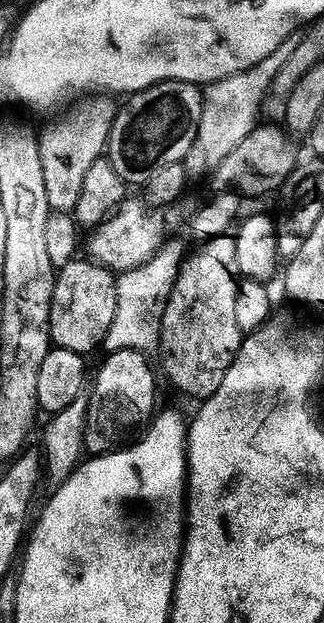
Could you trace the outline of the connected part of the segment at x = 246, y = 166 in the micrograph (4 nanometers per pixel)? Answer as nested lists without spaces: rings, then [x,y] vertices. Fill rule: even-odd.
[[[258,124],[246,135],[243,143],[239,143],[222,159],[219,167],[211,174],[214,190],[234,189],[246,198],[261,197],[264,193],[276,194],[280,190],[285,180],[297,168],[299,158],[297,149],[293,146],[294,138],[287,135],[280,124],[277,125]]]

